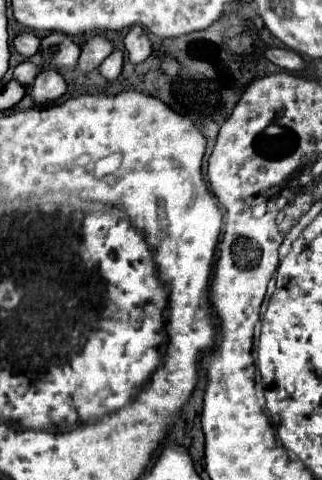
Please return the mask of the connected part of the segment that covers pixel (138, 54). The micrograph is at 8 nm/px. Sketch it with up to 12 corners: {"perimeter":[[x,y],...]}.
{"perimeter":[[140,25],[124,37],[132,63],[142,63],[152,53],[152,43]]}

